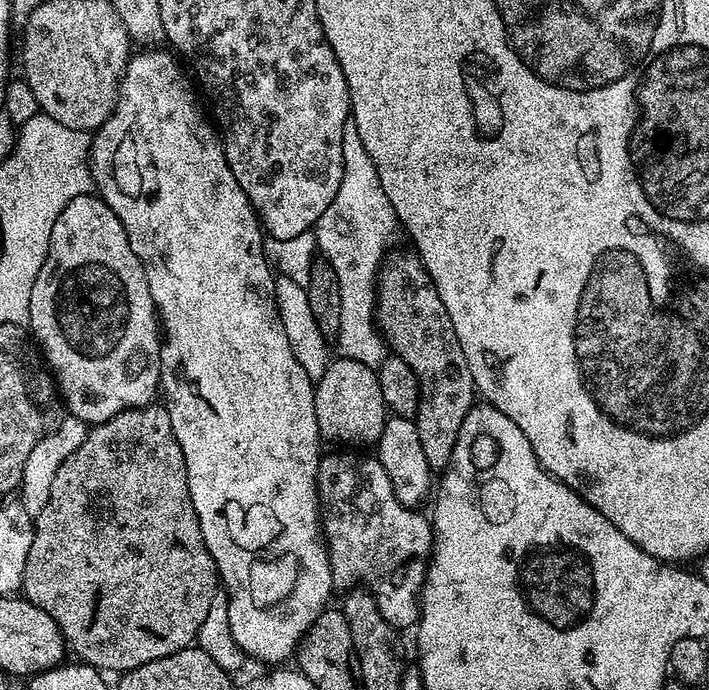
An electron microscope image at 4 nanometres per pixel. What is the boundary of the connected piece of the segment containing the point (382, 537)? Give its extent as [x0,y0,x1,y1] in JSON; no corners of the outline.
[318,450,434,630]

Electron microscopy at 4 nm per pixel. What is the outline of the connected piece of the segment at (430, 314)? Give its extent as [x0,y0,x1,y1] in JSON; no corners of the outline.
[376,254,478,470]

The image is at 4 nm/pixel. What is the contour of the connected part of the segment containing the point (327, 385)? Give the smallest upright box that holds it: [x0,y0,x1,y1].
[315,357,388,446]

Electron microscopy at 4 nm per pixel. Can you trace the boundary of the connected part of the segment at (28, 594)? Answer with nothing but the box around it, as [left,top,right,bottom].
[22,402,218,674]

